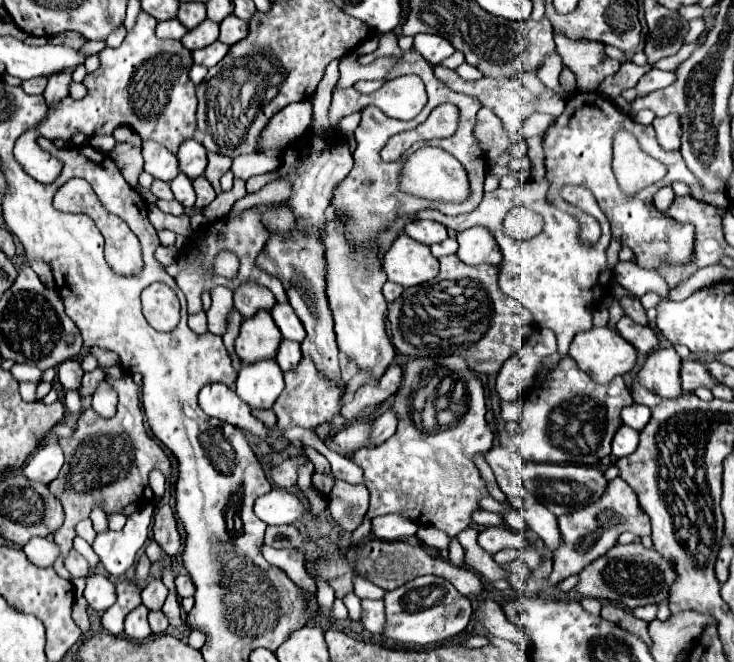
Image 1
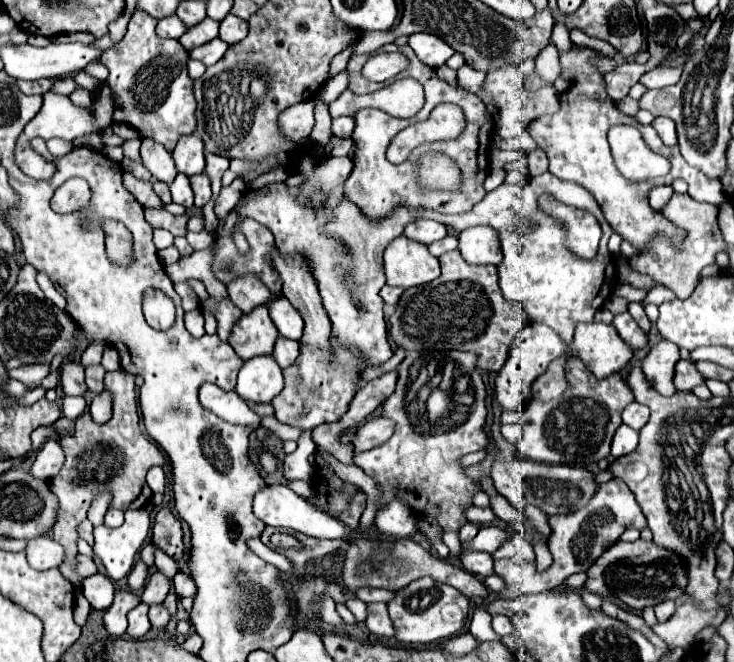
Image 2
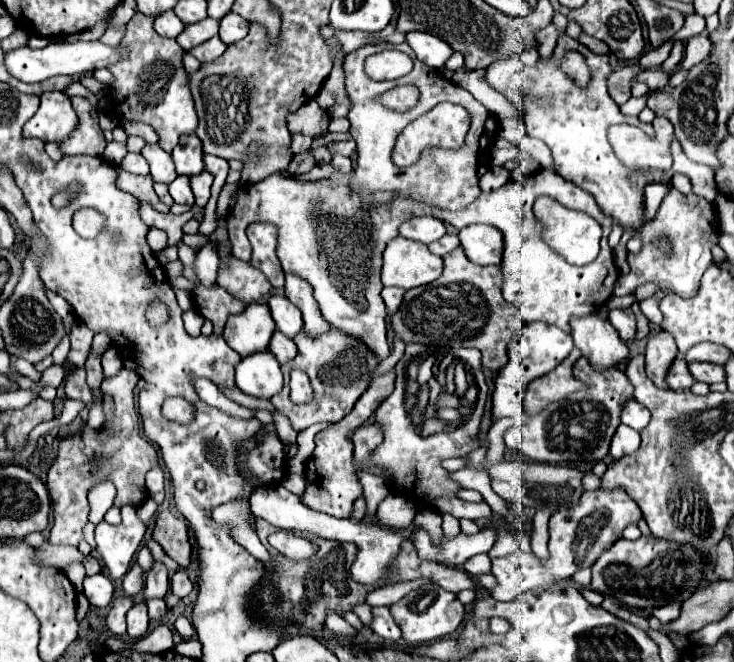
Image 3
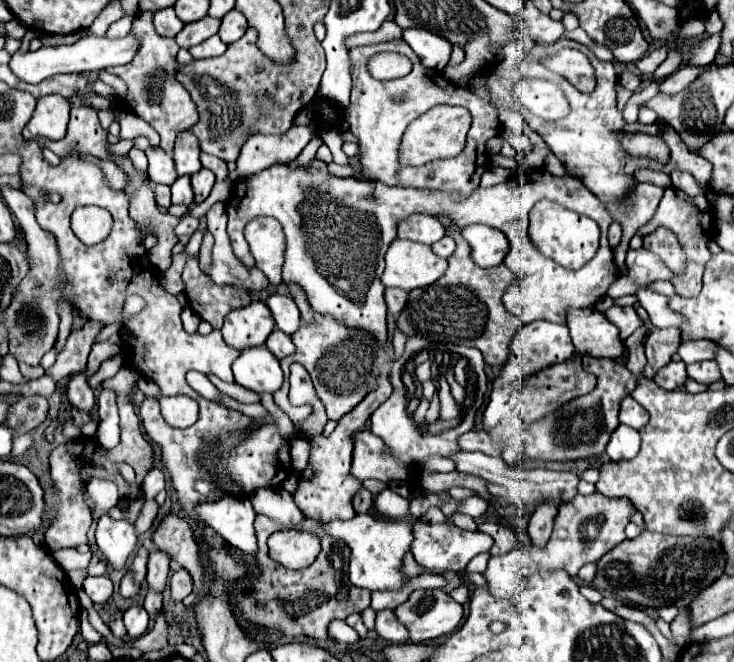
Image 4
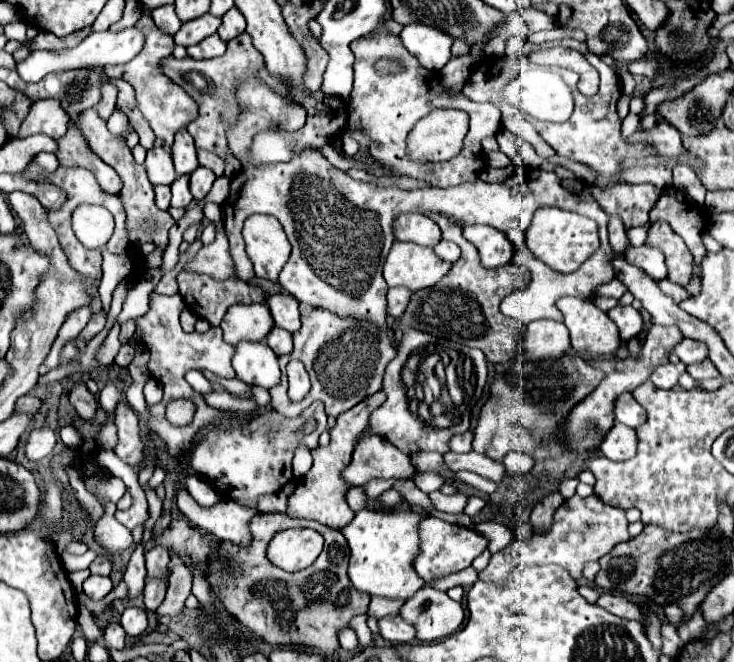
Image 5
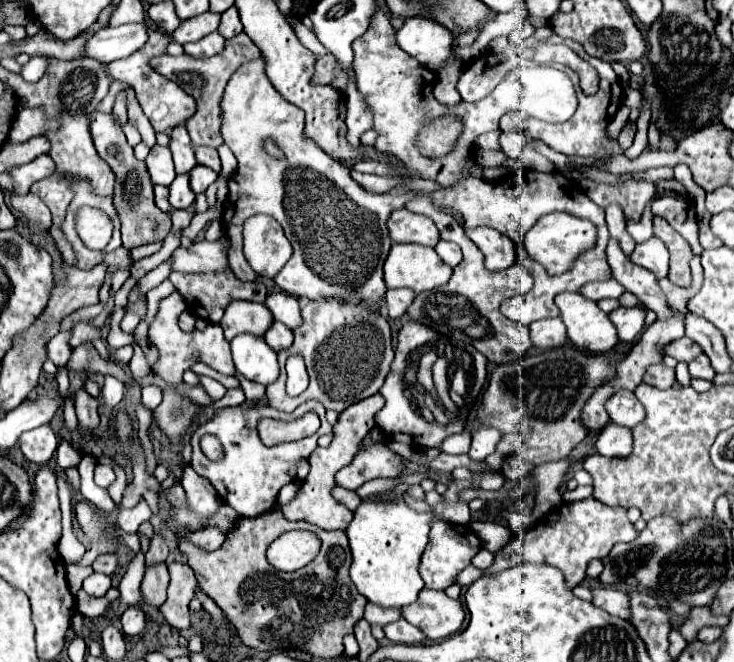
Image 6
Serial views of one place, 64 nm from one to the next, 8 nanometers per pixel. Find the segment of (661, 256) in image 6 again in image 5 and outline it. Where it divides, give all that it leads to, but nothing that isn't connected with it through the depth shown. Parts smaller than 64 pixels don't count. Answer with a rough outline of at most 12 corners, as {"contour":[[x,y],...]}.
{"contour":[[626,250],[628,264],[640,266],[656,282],[667,277],[660,250]]}

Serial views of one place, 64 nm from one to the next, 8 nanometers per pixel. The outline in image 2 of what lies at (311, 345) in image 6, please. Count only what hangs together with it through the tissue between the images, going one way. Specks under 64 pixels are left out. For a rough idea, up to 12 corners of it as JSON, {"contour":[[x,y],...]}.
{"contour":[[302,346],[272,400],[278,422],[338,422],[364,360]]}

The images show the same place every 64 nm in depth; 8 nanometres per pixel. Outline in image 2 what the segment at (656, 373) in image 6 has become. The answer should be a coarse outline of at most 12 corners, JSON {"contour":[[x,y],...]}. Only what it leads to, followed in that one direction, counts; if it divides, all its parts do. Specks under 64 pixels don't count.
{"contour":[[690,360],[676,364],[674,384],[678,390],[692,390],[704,384]]}

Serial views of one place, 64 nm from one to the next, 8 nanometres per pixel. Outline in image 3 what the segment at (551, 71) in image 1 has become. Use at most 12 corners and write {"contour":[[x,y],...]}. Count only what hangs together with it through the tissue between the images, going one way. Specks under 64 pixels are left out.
{"contour":[[554,26],[540,32],[540,58],[548,60],[556,48]]}

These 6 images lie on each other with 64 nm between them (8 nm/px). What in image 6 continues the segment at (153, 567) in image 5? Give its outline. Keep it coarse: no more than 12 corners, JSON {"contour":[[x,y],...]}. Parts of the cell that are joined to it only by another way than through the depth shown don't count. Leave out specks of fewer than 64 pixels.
{"contour":[[154,534],[146,552],[146,566],[166,562],[168,546]]}

